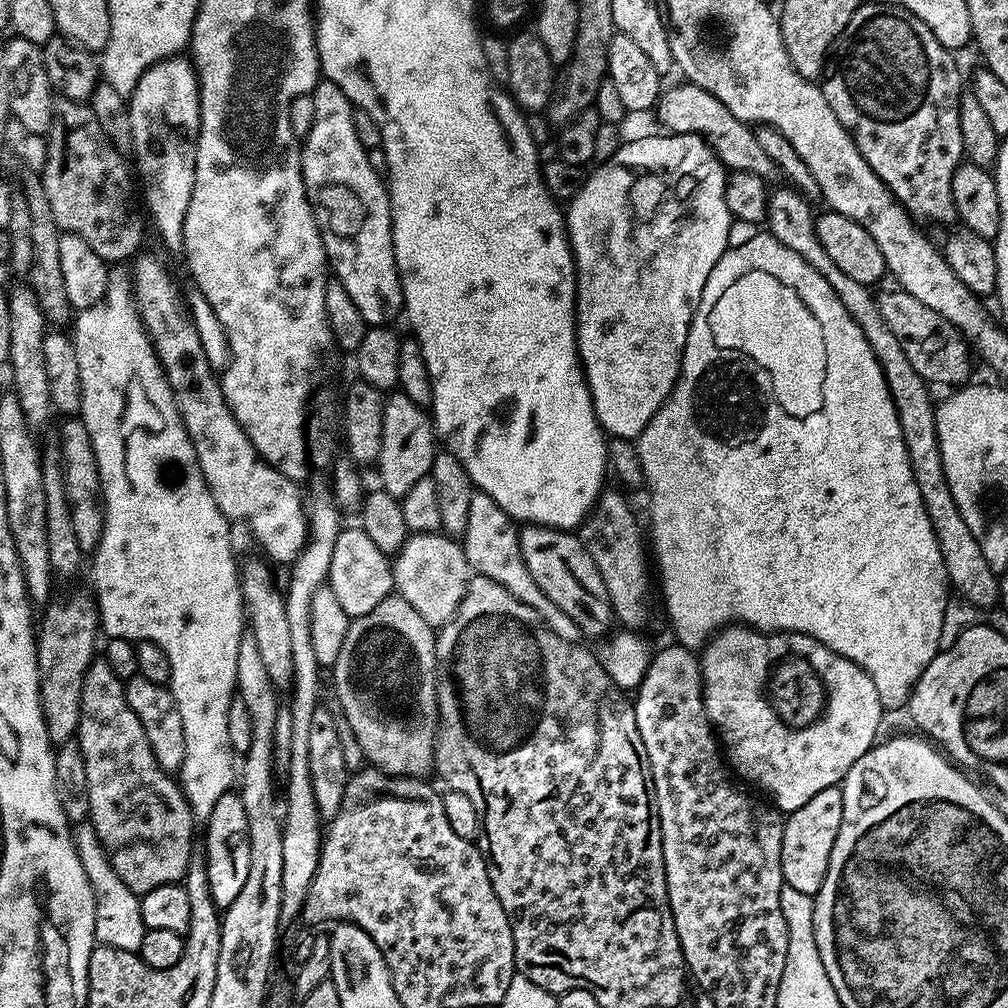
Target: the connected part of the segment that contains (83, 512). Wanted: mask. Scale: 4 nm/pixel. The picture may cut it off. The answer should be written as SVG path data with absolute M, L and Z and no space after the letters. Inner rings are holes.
M79 418L68 420L60 428L58 441L60 457L64 459L64 477L66 478L66 498L72 504L74 535L78 537L81 553L95 553L104 533L104 491L100 485L98 462L84 421Z

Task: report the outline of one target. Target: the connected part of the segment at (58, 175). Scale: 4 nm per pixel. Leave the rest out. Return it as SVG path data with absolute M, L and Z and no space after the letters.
M57 99L52 115L42 179L54 223L64 232L78 234L98 258L131 261L141 251L144 224L132 201L132 176L120 157L121 149L98 126L87 103Z

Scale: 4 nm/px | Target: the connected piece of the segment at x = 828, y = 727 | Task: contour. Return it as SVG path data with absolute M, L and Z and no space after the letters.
M747 626L721 628L715 636L709 639L699 653L698 667L702 681L704 715L708 717L713 729L722 741L722 752L731 771L745 785L753 784L754 787L761 788L765 792L763 795L775 807L779 808L781 813L787 814L798 810L798 806L806 806L806 802L810 802L810 798L814 798L814 794L818 794L818 790L837 787L843 781L844 775L850 770L850 766L854 766L854 762L858 762L858 758L862 758L862 754L869 752L873 744L877 743L876 731L880 728L882 709L878 690L874 690L874 682L854 662L834 654L834 650L822 646L822 642L818 642L806 634L801 632L758 632L755 628Z

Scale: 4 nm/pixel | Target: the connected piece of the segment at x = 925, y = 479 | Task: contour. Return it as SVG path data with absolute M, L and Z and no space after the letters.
M780 188L776 193L773 191L768 197L767 231L776 243L787 248L793 256L805 260L811 268L818 270L818 274L826 278L833 294L842 302L845 313L854 321L855 327L857 324L864 331L863 339L876 357L880 371L884 373L884 383L889 396L892 397L892 407L900 422L900 435L908 450L908 461L912 463L912 474L916 477L916 485L926 506L926 514L938 538L938 546L942 550L942 562L951 587L955 591L957 588L960 591L957 593L963 599L975 604L977 608L987 610L1000 598L998 572L986 562L986 556L982 554L982 546L978 546L974 534L970 534L970 526L966 526L966 518L962 518L950 494L948 479L944 476L944 461L940 458L940 446L936 438L934 403L932 404L931 398L928 397L929 385L920 377L918 370L910 366L910 358L906 358L890 326L882 322L882 314L876 305L873 289L869 285L854 282L850 274L842 274L842 270L834 266L830 254L826 254L820 242L817 225L815 223L812 225L812 212L808 209L809 201L799 191L788 188Z

